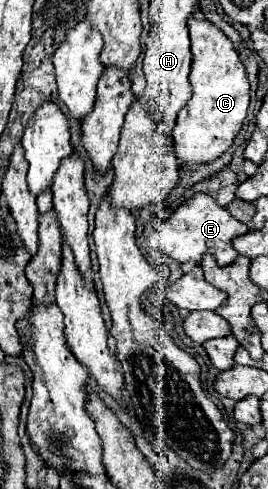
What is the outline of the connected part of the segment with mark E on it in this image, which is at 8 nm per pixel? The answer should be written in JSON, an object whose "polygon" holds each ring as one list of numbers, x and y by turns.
{"polygon":[[196,194,194,198,184,202,178,210,174,210,174,214,168,220,162,220,154,228,154,232,148,236,148,244,152,250,166,254,180,264,188,260,194,260,196,264,200,264,202,256,210,252,216,258,218,266,228,266,238,256,238,252,232,248,232,238,242,236,246,232,248,232,248,226,234,220,226,208,218,206,214,198,210,198,208,194]]}

